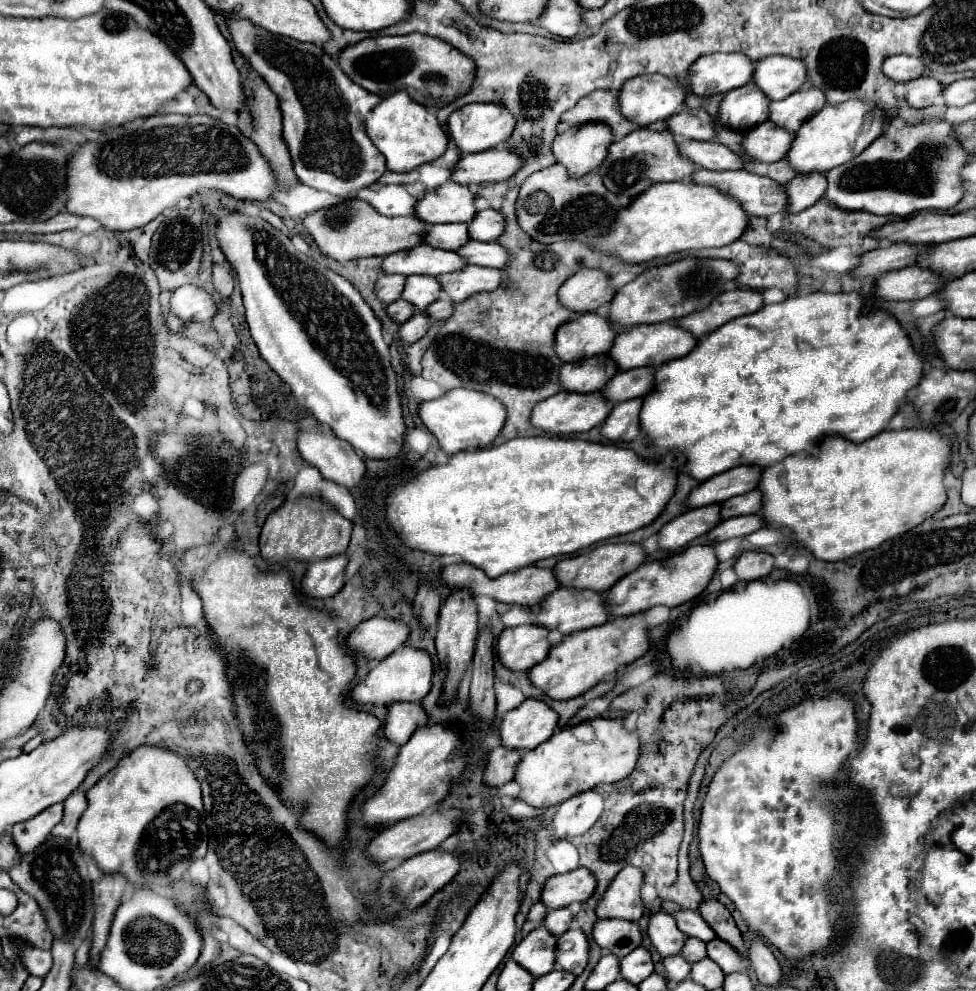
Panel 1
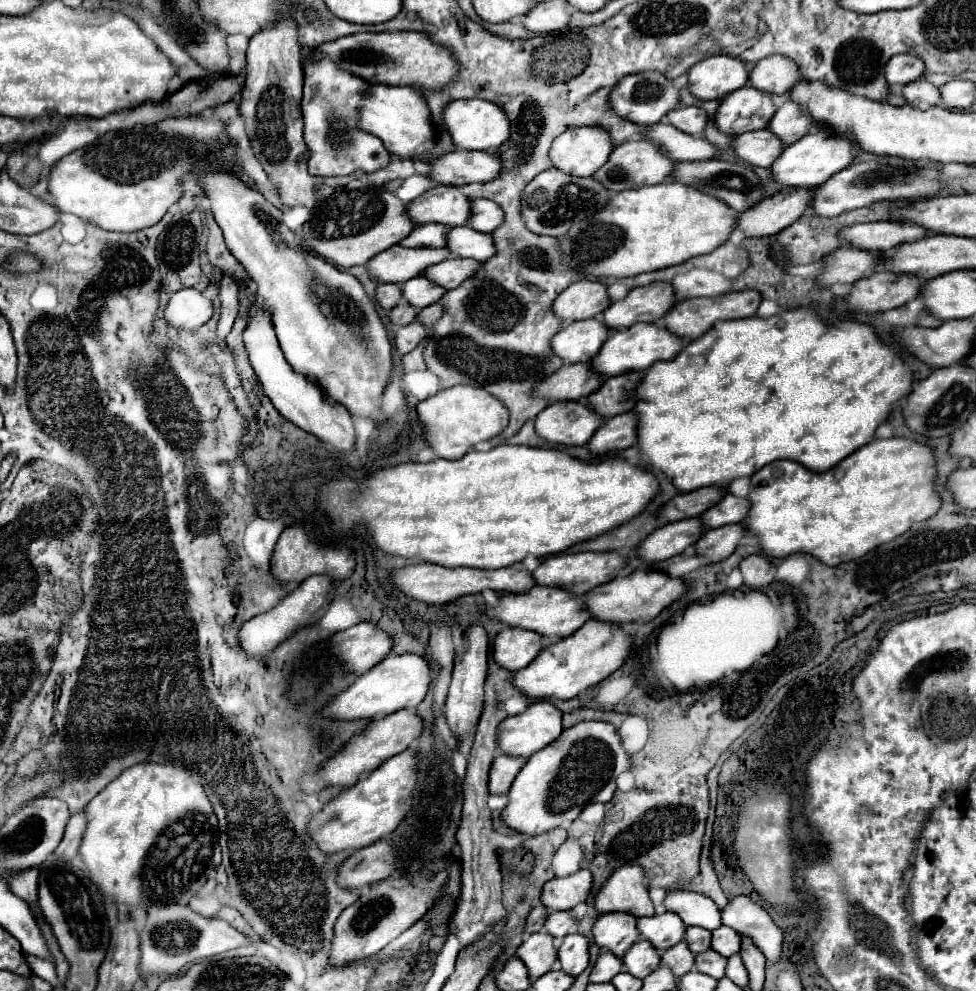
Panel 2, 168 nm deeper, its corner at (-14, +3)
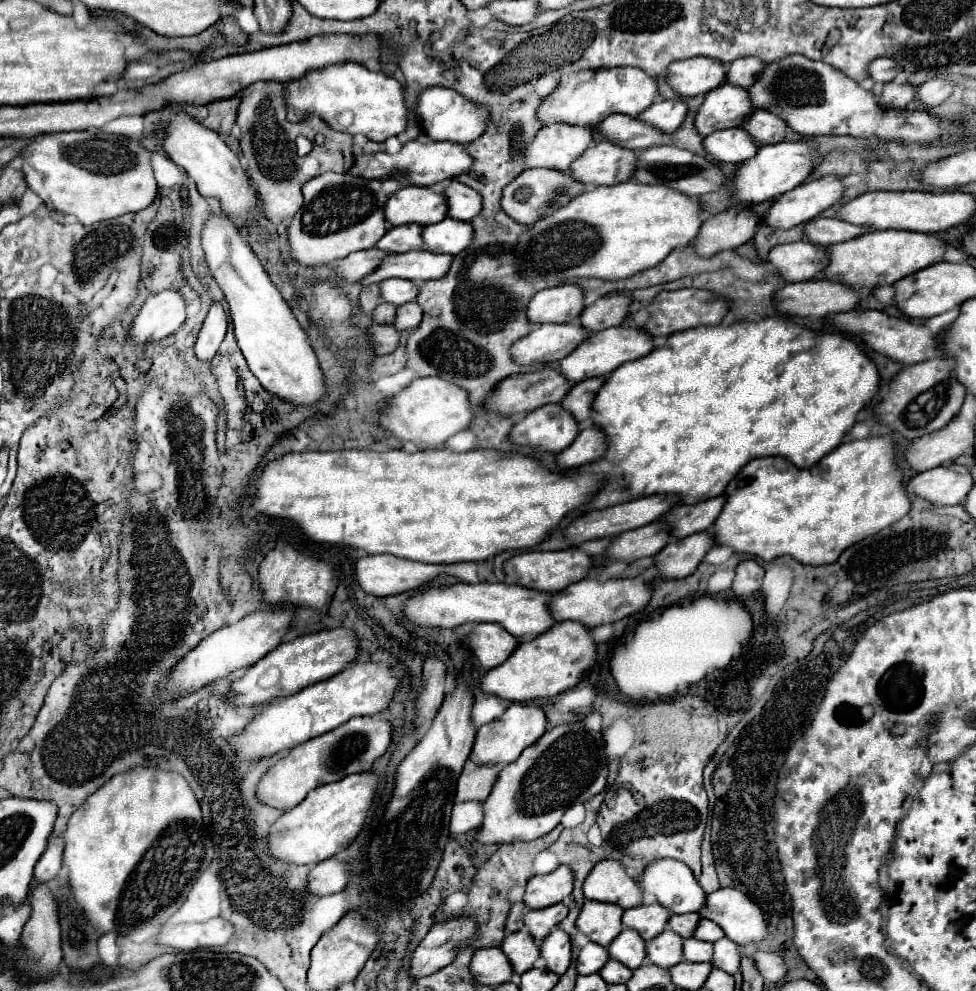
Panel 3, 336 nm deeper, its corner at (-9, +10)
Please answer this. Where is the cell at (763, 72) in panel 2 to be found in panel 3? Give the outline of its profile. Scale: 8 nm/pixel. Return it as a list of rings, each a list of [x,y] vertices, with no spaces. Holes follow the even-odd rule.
[[[755,57],[737,59],[731,63],[731,67],[727,71],[727,81],[733,85],[739,85],[743,89],[749,89],[749,85],[753,85],[753,81],[757,81],[757,73],[761,73],[761,69],[765,69],[765,61],[757,61]]]

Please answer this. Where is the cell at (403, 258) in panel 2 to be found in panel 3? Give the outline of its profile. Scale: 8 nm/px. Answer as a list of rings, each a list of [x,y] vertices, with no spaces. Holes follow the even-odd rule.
[[[375,247],[369,251],[357,251],[341,261],[337,261],[335,269],[345,281],[361,281],[365,275],[373,273],[373,269],[377,269],[377,265],[381,265],[381,261],[387,255],[389,253],[375,249]]]

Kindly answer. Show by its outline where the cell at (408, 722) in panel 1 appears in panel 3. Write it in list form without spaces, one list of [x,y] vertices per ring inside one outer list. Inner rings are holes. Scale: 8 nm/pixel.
[[[381,715],[353,717],[353,721],[347,721],[345,725],[333,731],[293,747],[285,757],[277,759],[275,765],[263,775],[257,787],[259,799],[271,807],[287,811],[299,805],[299,801],[303,801],[307,793],[319,785],[339,781],[351,773],[369,771],[373,761],[387,751],[391,743],[391,729],[393,729],[391,723]]]

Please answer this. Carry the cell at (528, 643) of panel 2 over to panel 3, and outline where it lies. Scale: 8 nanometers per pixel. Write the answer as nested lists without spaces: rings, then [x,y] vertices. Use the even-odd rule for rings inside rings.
[[[479,623],[467,635],[465,645],[471,649],[483,669],[493,669],[509,659],[509,655],[517,649],[519,639],[497,623]]]

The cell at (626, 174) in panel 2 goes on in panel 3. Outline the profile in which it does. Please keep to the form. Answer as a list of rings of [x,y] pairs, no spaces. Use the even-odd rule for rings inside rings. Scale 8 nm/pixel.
[[[601,141],[593,147],[589,147],[577,161],[573,161],[573,165],[569,167],[571,175],[585,183],[585,185],[617,185],[623,181],[633,179],[633,169],[637,169],[637,151],[631,149],[621,149],[619,145],[613,145],[613,141]]]

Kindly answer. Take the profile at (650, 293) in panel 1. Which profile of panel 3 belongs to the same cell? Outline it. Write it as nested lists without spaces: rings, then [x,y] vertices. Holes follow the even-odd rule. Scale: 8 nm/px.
[[[625,293],[605,295],[605,297],[597,299],[593,305],[585,307],[579,321],[591,333],[603,331],[607,327],[617,327],[617,325],[625,323],[625,317],[629,317],[631,305],[633,305],[633,297],[629,297]]]

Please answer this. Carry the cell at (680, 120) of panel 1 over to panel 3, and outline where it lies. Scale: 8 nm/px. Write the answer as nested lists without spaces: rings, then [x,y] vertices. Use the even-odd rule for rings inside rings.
[[[679,99],[677,101],[657,101],[649,109],[645,109],[639,117],[643,121],[649,121],[663,133],[671,135],[673,131],[677,131],[681,127],[681,121],[685,121],[687,109],[689,109],[687,103],[679,101]]]

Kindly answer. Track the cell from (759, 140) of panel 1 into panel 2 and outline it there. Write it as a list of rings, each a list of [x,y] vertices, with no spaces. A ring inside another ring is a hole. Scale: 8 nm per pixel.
[[[764,128],[764,130],[734,136],[732,150],[740,160],[752,166],[770,168],[770,164],[778,158],[782,144],[778,144],[778,140],[774,140],[774,136],[770,136],[770,132],[766,132]]]

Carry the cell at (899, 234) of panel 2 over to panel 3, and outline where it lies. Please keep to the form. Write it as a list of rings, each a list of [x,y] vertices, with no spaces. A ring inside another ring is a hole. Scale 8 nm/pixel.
[[[823,217],[805,225],[807,239],[817,245],[825,245],[825,247],[843,243],[843,241],[851,241],[869,231],[871,231],[869,227],[859,227],[859,225],[841,221],[841,219],[823,219]]]

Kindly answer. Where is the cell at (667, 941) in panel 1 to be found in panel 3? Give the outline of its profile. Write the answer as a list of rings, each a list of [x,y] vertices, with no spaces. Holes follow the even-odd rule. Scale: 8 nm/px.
[[[639,905],[623,913],[623,925],[635,929],[645,941],[651,941],[667,929],[669,917],[671,913],[663,905]]]

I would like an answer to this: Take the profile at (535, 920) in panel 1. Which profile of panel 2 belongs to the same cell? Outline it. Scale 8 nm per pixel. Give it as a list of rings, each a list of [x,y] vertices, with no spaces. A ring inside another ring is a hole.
[[[536,904],[536,906],[530,910],[528,918],[526,918],[526,932],[528,932],[528,934],[530,934],[530,932],[538,932],[538,930],[544,926],[546,914],[548,914],[548,910],[546,910],[542,904]]]

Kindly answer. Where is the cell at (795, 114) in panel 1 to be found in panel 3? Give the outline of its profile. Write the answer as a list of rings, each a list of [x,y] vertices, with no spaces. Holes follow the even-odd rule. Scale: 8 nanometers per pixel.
[[[759,109],[741,127],[753,137],[757,145],[781,143],[789,133],[789,127],[785,125],[785,121],[781,121],[781,117],[777,117],[775,113],[763,113]]]

